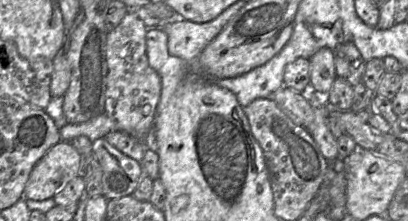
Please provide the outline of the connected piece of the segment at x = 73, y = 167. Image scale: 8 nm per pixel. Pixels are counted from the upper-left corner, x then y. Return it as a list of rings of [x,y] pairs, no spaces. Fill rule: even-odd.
[[[60,141],[33,167],[24,197],[36,201],[53,198],[79,175],[83,175],[82,155],[70,142]]]

